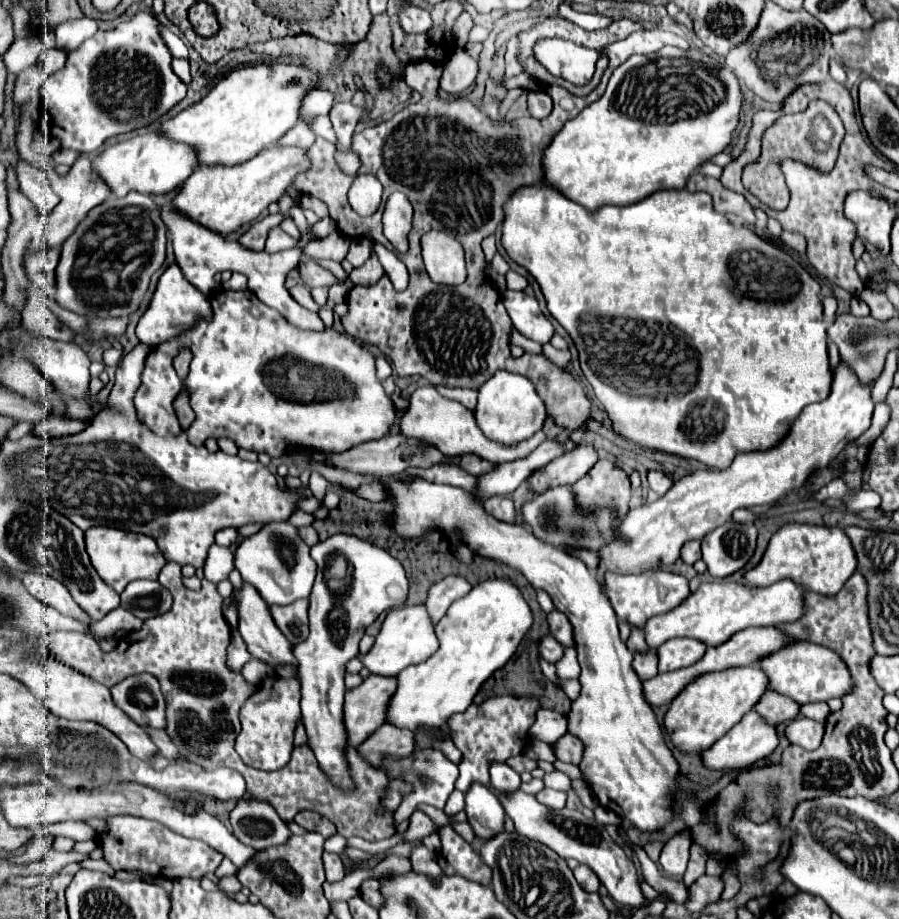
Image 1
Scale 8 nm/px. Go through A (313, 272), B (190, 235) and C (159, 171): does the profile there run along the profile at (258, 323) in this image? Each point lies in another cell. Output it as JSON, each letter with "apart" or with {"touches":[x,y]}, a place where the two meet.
{"A":"apart","B":{"touches":[282,314]},"C":"apart"}

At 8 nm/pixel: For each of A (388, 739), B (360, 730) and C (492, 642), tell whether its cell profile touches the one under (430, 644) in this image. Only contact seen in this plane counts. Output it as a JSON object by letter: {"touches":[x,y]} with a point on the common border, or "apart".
{"A":"apart","B":{"touches":[382,675]},"C":{"touches":[427,657]}}

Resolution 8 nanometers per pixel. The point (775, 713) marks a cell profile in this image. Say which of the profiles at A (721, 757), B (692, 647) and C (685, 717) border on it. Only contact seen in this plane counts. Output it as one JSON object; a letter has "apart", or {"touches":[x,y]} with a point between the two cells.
{"A":{"touches":[763,718]},"B":"apart","C":{"touches":[759,699]}}

